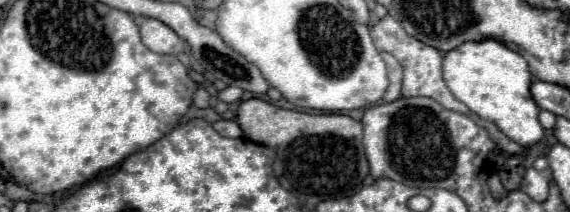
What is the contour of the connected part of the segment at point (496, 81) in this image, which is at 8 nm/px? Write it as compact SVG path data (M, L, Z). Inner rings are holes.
M492 39L480 43L468 41L466 45L443 55L442 73L444 83L458 101L484 121L492 121L518 145L532 147L544 137L544 129L538 121L540 107L530 95L532 75L520 53L514 53Z

